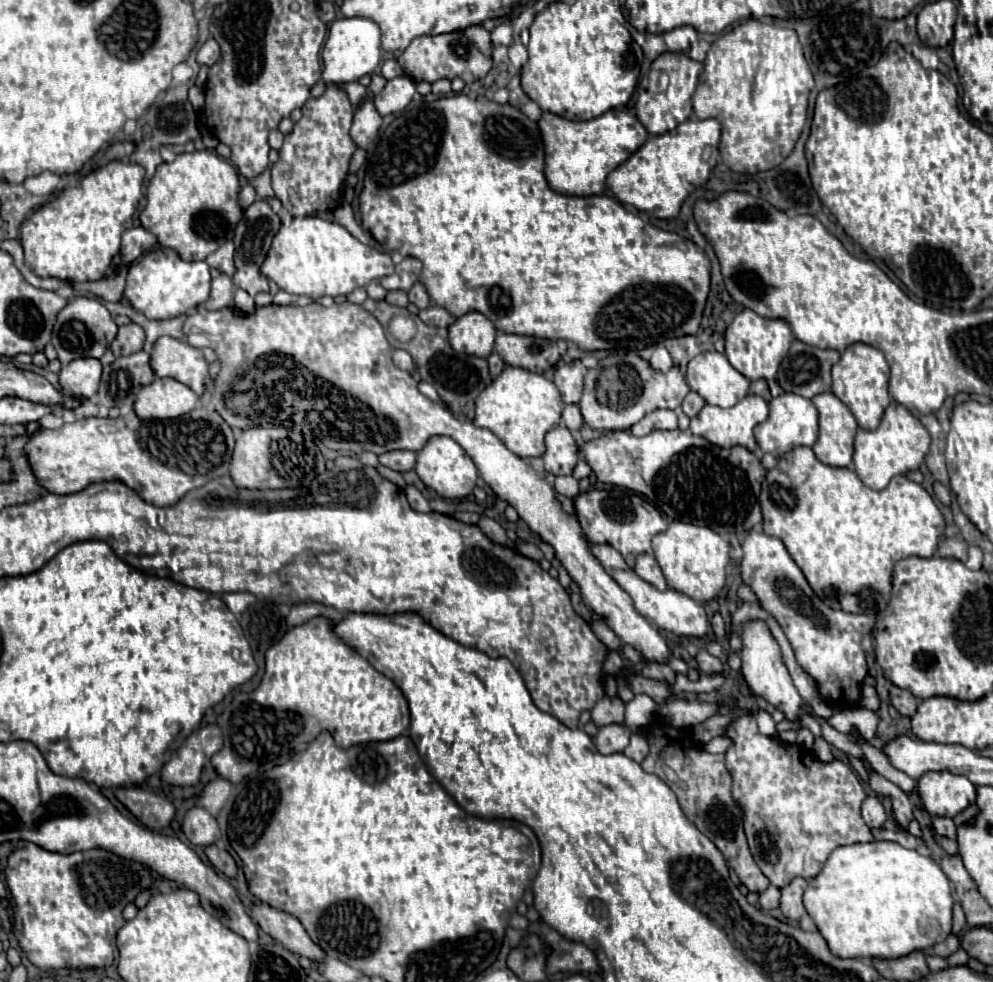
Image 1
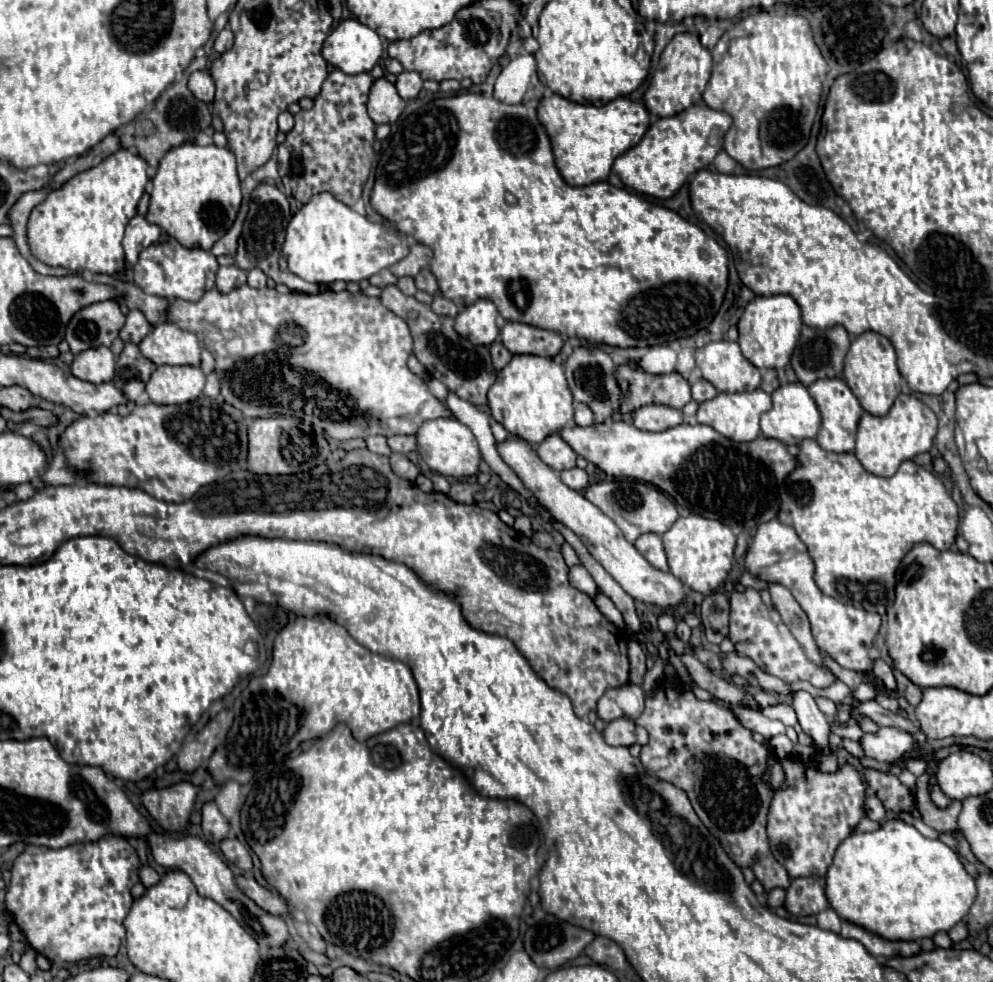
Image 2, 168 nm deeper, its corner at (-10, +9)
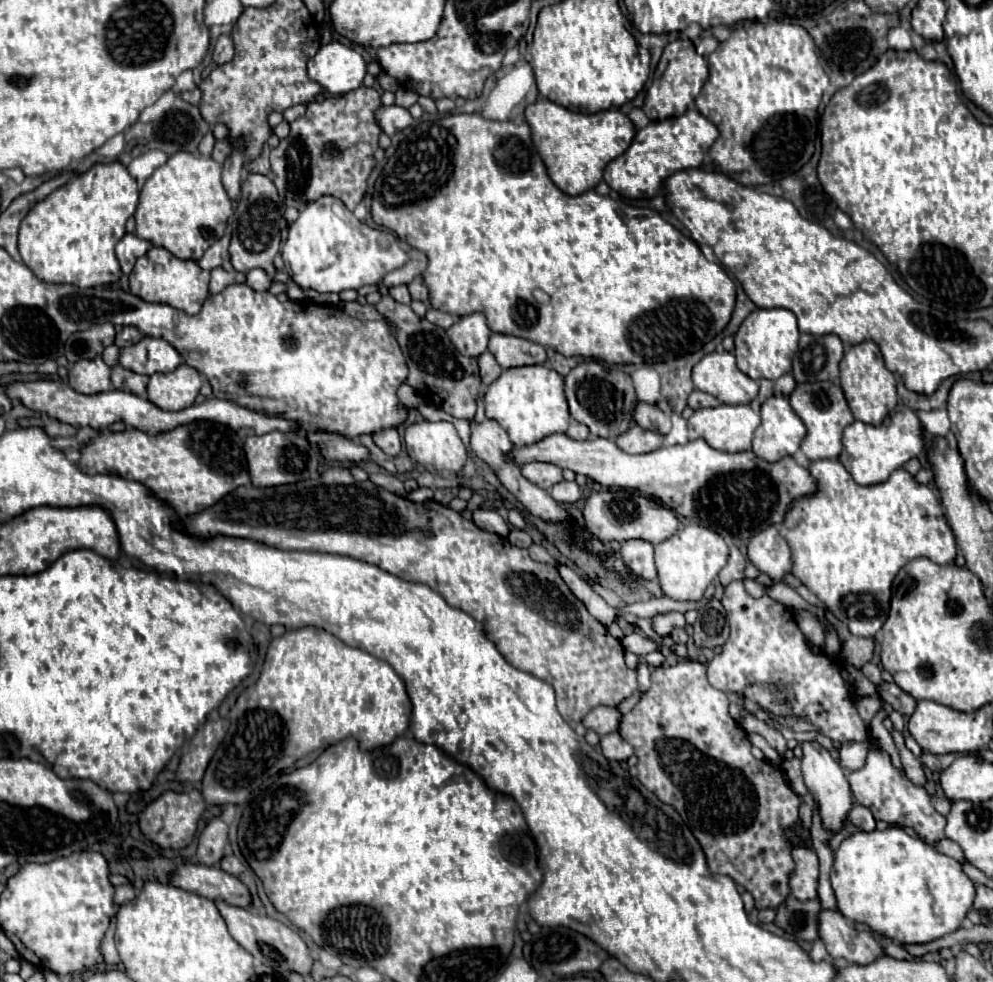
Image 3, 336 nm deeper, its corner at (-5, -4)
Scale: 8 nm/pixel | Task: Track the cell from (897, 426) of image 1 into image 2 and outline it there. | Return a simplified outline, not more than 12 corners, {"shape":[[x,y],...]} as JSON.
{"shape":[[900,394],[886,416],[862,414],[854,454],[894,476],[930,450],[936,414]]}

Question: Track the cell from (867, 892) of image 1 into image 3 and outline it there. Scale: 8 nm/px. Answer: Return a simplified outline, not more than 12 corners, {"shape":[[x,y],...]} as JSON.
{"shape":[[903,829],[855,831],[837,911],[901,945],[959,929],[975,885]]}

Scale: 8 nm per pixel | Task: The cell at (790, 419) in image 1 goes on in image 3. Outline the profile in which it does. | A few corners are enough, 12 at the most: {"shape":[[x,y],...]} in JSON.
{"shape":[[785,397],[761,405],[753,453],[769,463],[793,455],[805,423]]}

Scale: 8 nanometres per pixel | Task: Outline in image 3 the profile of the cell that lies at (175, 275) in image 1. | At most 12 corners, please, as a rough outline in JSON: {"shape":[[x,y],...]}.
{"shape":[[151,247],[131,293],[187,315],[209,297],[209,271]]}

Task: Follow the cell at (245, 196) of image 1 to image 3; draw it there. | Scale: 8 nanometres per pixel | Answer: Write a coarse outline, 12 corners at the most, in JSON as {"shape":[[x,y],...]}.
{"shape":[[230,235],[205,251],[199,265],[207,271],[229,258]]}

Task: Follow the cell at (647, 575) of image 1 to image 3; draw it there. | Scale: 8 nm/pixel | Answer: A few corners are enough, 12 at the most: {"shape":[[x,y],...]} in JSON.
{"shape":[[641,539],[621,543],[625,565],[645,581],[657,579],[653,545]]}

